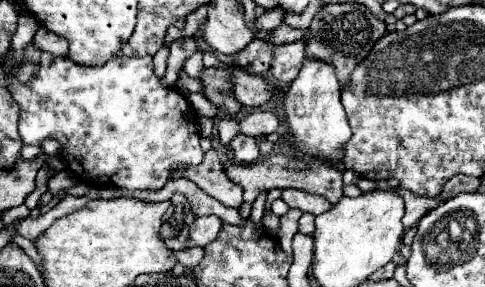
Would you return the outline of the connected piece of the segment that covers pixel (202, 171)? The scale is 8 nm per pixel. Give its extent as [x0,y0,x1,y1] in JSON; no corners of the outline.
[173,148,244,208]

